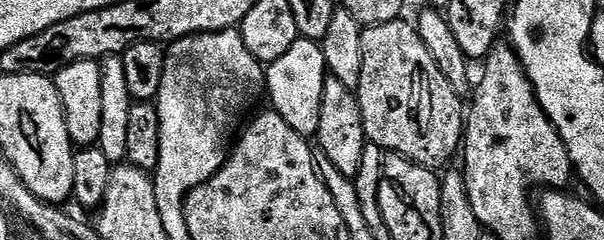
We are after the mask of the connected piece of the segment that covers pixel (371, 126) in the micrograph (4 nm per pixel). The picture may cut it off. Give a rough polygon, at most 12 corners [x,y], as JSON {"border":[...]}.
{"border":[[410,20],[367,26],[365,138],[425,169],[459,154],[465,102]]}

